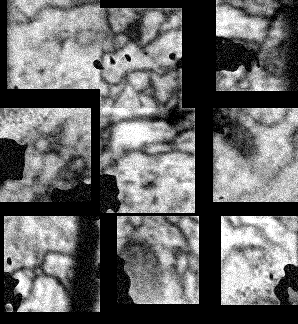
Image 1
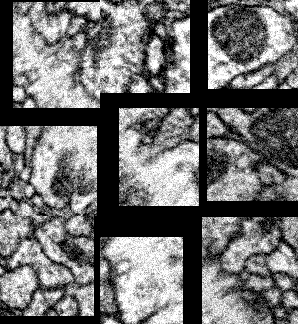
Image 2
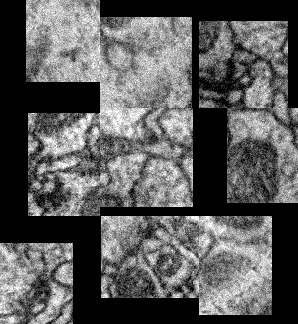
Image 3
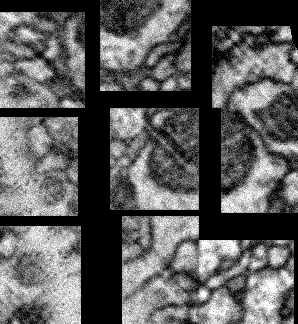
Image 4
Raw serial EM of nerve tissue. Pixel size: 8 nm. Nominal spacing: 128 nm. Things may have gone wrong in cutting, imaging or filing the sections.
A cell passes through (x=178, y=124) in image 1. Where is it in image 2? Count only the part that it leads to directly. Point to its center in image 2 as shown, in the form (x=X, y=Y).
(x=256, y=265)

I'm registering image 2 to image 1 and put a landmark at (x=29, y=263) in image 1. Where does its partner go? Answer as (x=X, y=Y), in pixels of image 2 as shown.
(x=8, y=254)

